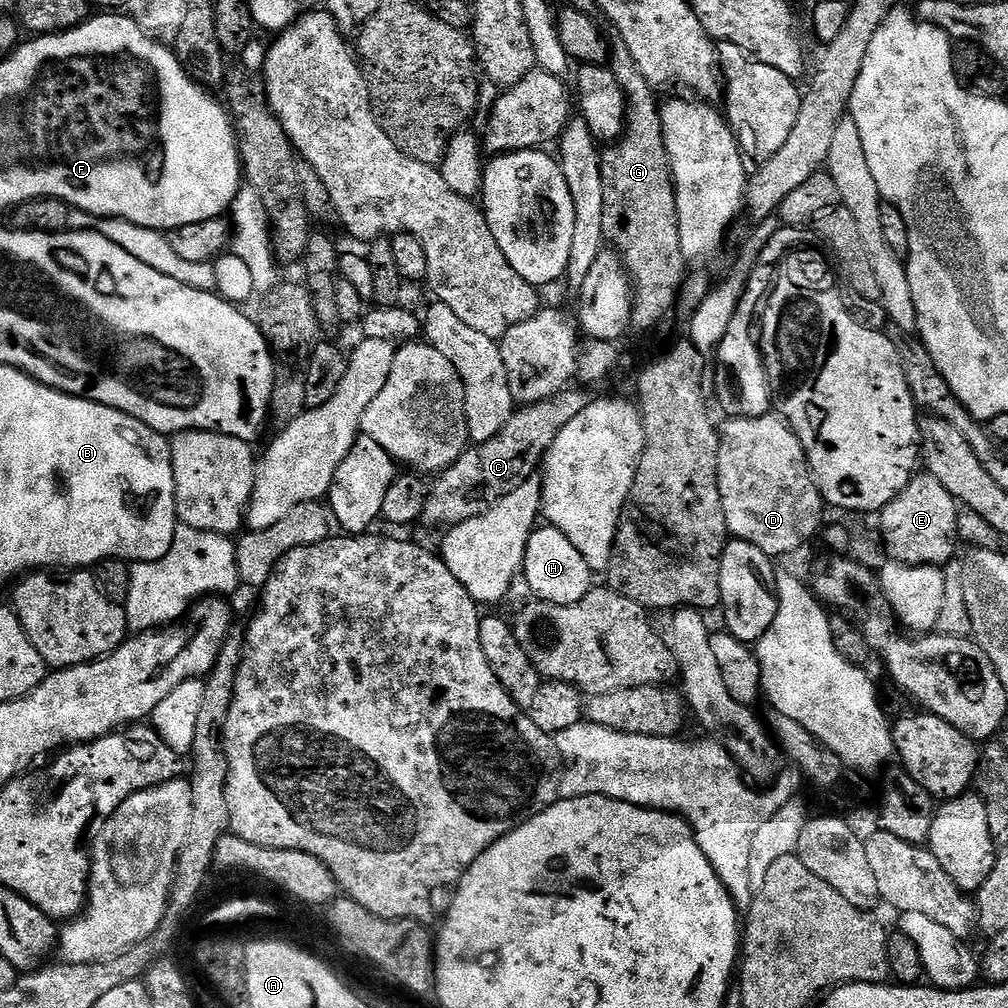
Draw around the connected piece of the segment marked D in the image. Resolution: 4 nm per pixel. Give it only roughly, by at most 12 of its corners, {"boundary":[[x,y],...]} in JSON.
{"boundary":[[776,414],[718,428],[726,526],[769,558],[817,539],[826,505]]}

